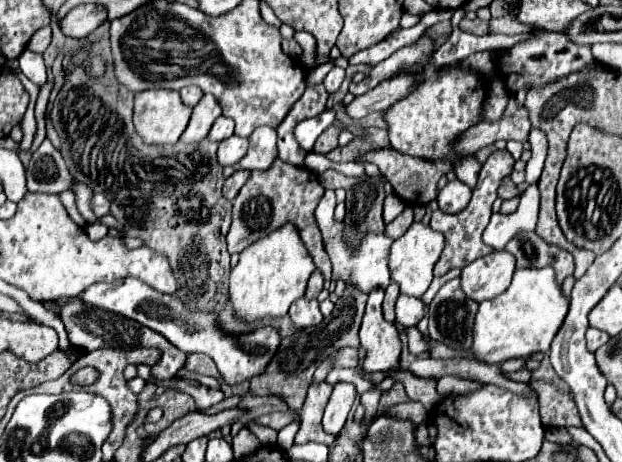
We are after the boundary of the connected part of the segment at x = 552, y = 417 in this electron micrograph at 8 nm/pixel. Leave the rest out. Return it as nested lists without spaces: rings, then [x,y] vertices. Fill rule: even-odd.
[[[533,381],[531,387],[539,395],[543,427],[567,427],[567,425],[583,427],[577,407],[573,405],[573,397],[569,393],[559,393],[545,381]]]

